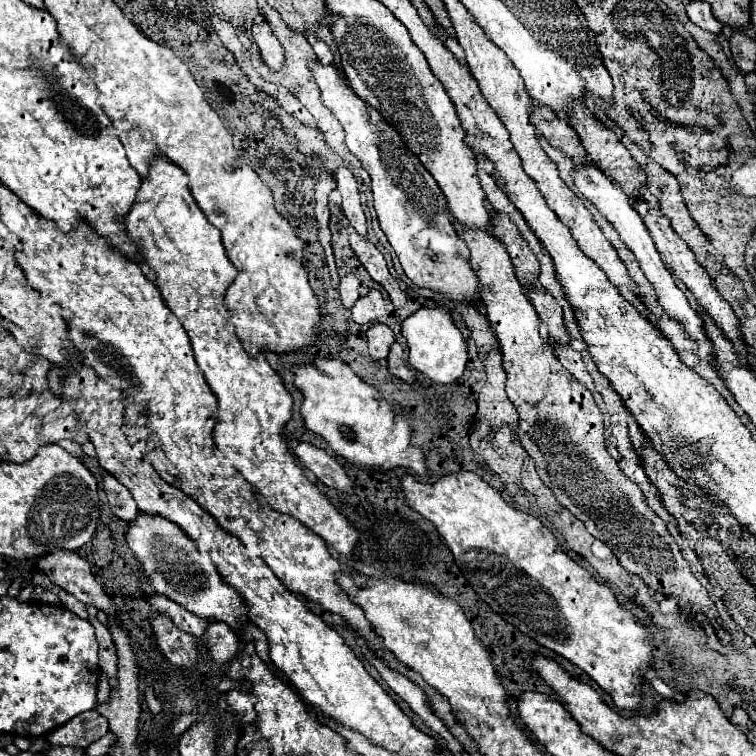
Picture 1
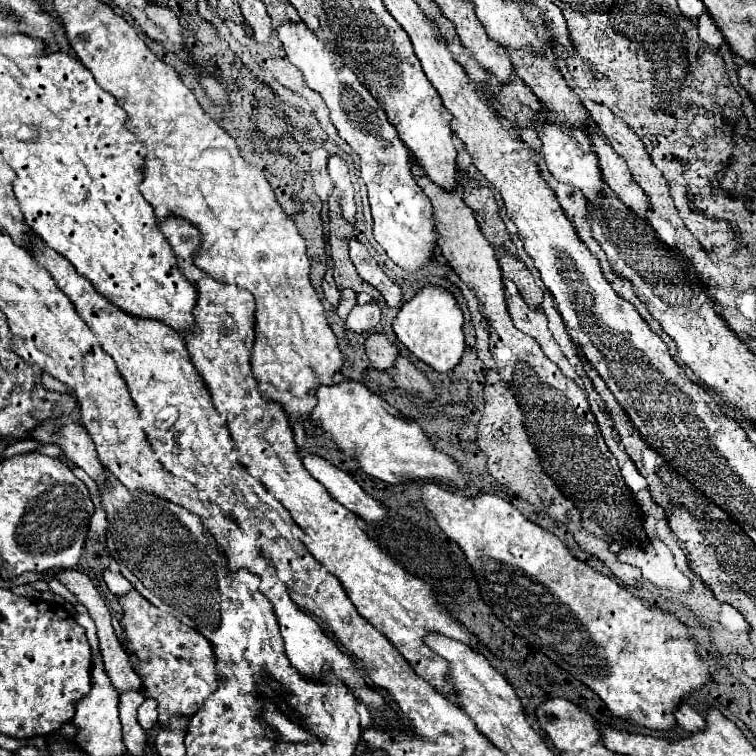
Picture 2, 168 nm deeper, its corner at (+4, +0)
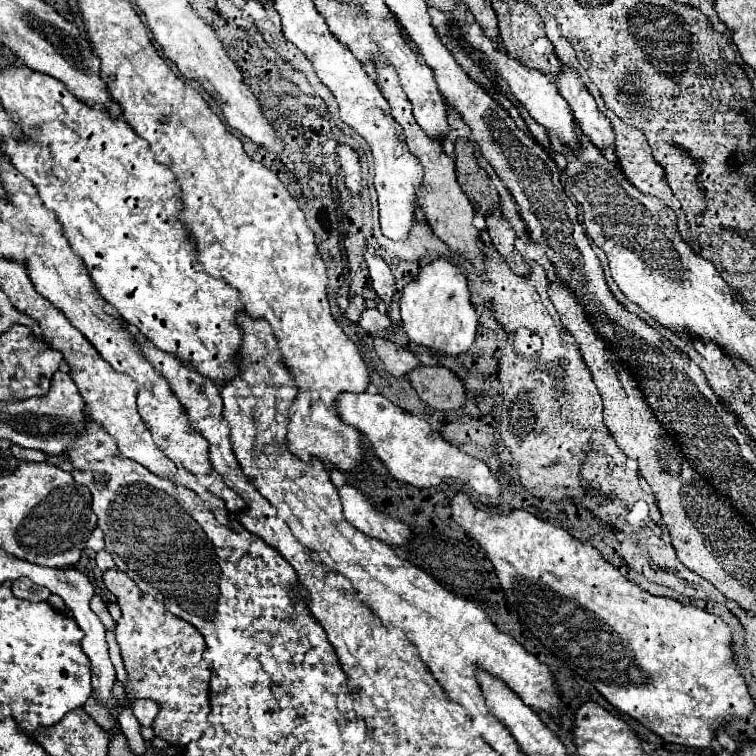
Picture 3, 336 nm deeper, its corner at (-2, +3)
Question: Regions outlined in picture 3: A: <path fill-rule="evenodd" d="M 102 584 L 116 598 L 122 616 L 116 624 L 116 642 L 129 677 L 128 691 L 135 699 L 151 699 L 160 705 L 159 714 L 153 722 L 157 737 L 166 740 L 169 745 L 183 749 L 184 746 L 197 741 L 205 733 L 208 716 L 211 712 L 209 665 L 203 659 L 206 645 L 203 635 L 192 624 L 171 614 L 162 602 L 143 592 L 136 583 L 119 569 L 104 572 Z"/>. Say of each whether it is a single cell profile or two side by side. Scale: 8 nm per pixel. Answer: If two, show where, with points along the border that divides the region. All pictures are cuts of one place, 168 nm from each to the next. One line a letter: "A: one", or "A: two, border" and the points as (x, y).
A: one

